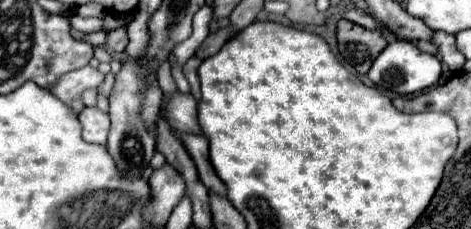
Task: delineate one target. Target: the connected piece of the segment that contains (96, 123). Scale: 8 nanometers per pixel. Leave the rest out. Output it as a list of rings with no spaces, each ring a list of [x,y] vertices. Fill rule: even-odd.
[[[85,107],[79,113],[79,121],[83,125],[83,139],[87,143],[105,143],[109,133],[109,115],[99,107]]]

